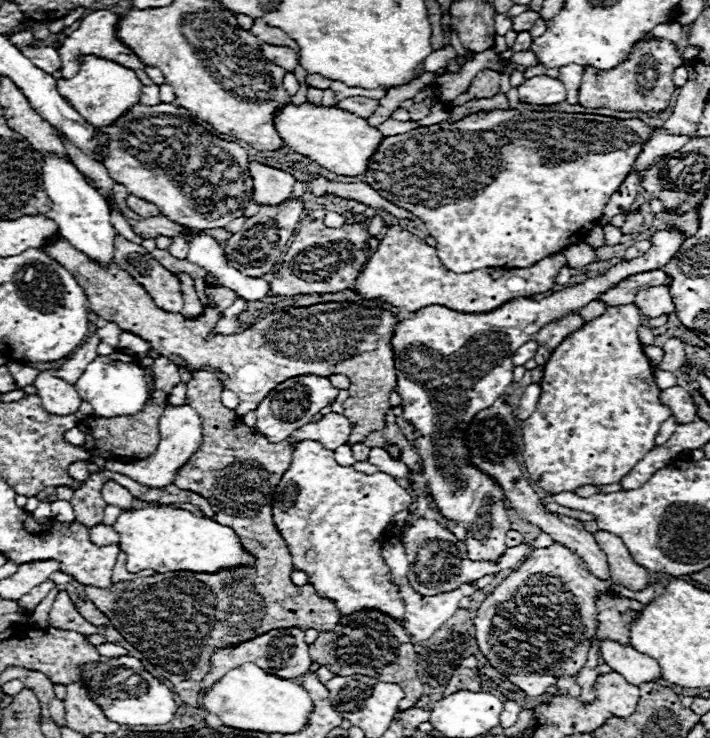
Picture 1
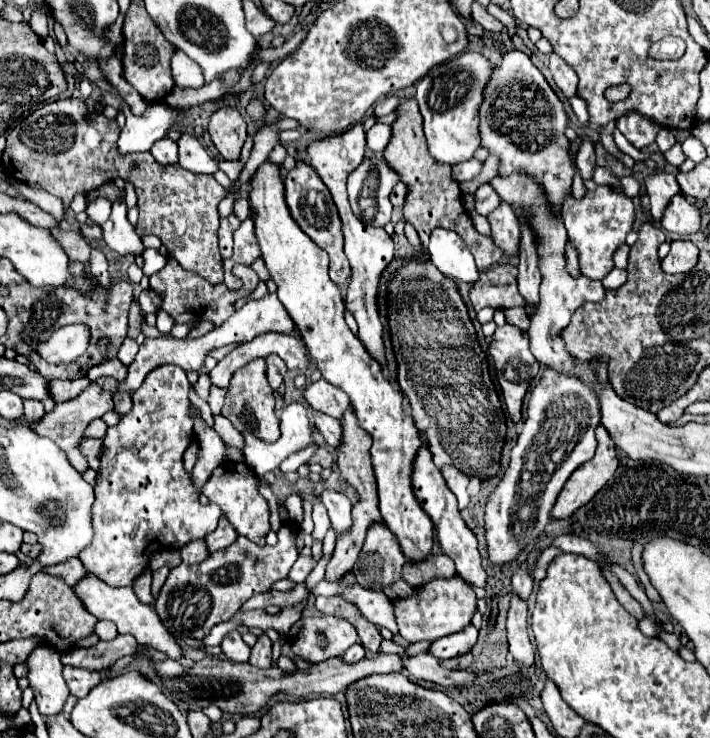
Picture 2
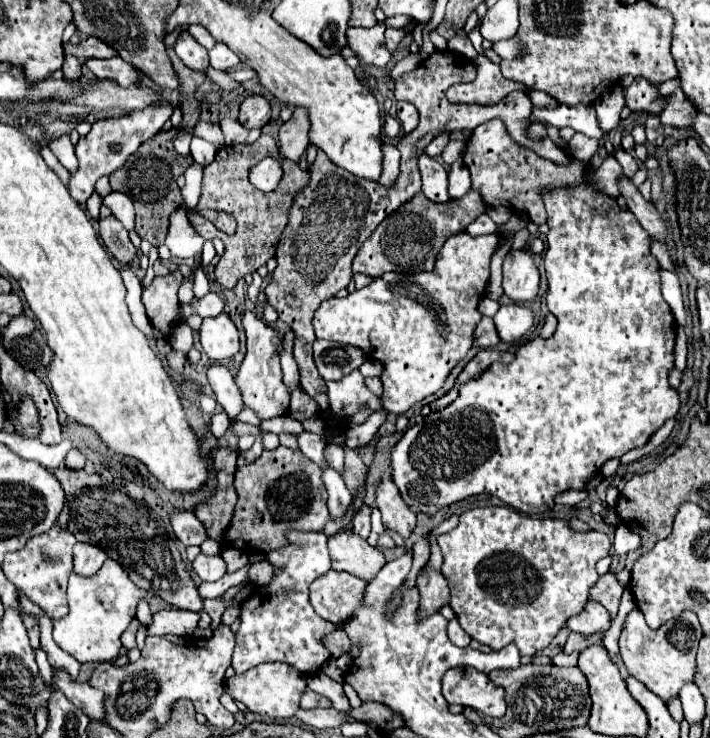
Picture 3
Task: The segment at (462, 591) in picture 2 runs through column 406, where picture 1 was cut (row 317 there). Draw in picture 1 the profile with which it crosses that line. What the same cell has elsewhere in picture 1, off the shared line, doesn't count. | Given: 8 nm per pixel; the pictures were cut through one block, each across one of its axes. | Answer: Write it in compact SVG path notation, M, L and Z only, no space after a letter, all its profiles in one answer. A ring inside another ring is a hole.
M636 304L608 306L602 316L586 322L580 330L576 330L568 338L564 338L562 344L552 352L550 360L544 364L544 376L542 376L542 382L540 382L540 388L544 392L540 394L540 402L536 406L536 412L532 412L532 416L528 420L524 420L524 424L522 424L524 466L526 466L526 472L528 472L528 478L536 486L540 486L542 490L546 490L550 494L558 494L558 492L572 492L572 490L576 490L580 486L586 486L586 484L614 484L614 482L620 482L620 478L624 474L628 474L632 470L632 466L636 466L636 462L640 458L644 458L646 452L650 452L654 448L654 438L656 438L662 422L666 422L670 418L670 410L668 410L668 406L664 406L660 402L660 388L654 382L652 364L650 364L648 356L644 354L642 344L638 340L638 328L640 326L642 326L642 318L640 318L640 308Z

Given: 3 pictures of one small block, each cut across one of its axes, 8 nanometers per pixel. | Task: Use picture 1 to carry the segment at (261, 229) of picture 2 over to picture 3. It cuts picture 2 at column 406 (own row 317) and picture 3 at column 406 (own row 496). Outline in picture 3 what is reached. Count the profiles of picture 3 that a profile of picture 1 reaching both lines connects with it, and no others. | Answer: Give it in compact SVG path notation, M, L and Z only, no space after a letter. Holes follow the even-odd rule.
M590 166L584 174L582 184L576 188L560 188L546 192L544 204L548 210L548 226L550 232L546 234L546 252L544 252L544 264L546 264L546 278L548 278L548 296L546 304L548 310L558 318L558 328L548 340L530 340L522 344L516 350L516 358L510 364L494 362L480 378L464 384L460 388L460 396L446 406L444 410L438 410L430 416L426 416L422 422L416 422L406 430L402 440L392 448L392 480L400 490L402 500L408 504L412 512L424 512L424 514L436 514L440 508L450 506L458 500L464 500L474 494L492 494L500 498L504 504L512 506L518 512L524 514L544 514L554 508L554 496L566 490L584 490L588 480L596 476L604 462L610 458L620 458L622 454L642 448L650 436L668 420L674 418L680 408L680 398L674 388L668 384L668 374L674 370L674 346L676 346L676 320L672 316L670 306L662 298L660 292L660 270L662 266L658 260L650 254L650 236L644 232L644 228L638 224L636 216L630 210L624 210L618 206L616 198L608 196L606 192L592 186L592 170Z

